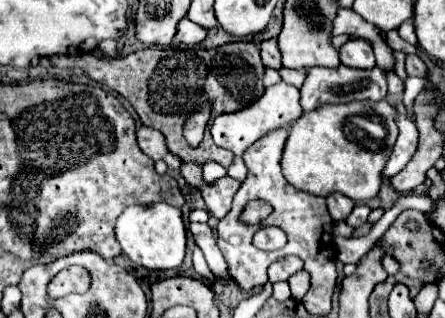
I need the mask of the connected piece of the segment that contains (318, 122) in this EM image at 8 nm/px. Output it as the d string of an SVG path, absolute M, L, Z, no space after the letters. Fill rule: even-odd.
M384 98L380 102L362 100L362 102L348 102L348 104L322 104L312 112L304 112L296 124L290 126L290 134L282 154L282 174L284 178L304 192L312 192L316 196L328 196L330 192L342 192L344 196L352 198L354 202L370 200L380 190L380 172L392 152L392 146L398 136L398 126L394 122L396 108ZM352 114L380 114L384 118L384 126L388 136L384 140L384 148L368 150L358 146L344 136L344 120Z

